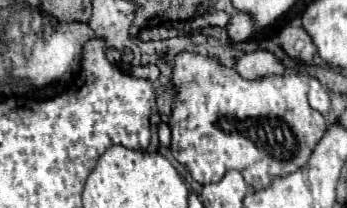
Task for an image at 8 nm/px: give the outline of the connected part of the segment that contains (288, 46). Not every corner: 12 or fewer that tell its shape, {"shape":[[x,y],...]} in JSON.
{"shape":[[302,26],[282,28],[280,44],[290,58],[312,62],[316,52]]}

